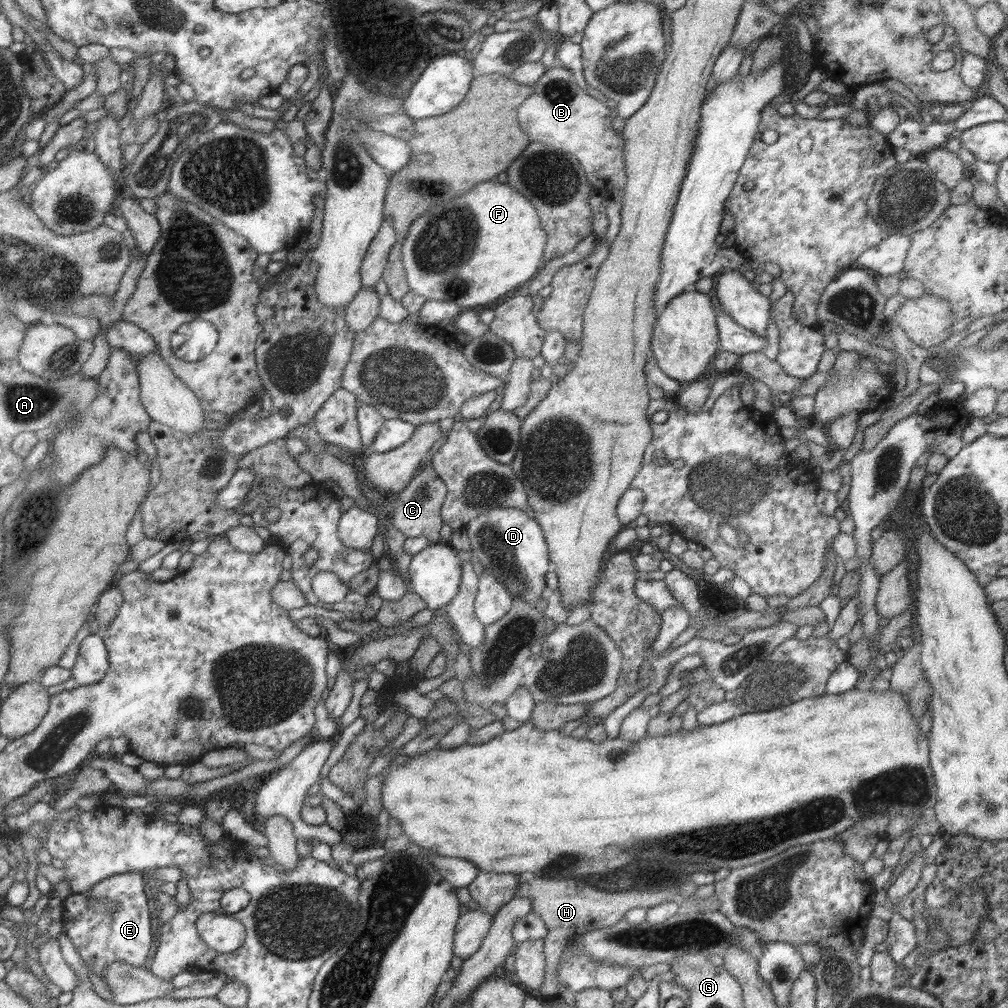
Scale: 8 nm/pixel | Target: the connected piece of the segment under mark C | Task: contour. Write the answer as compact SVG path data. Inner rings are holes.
M427 465L416 472L399 494L392 496L394 499L384 510L390 513L393 528L404 534L406 538L422 536L429 542L429 545L437 544L437 541L440 540L439 529L443 522L440 508L445 496L446 487L443 485L443 481L437 477L433 467Z

